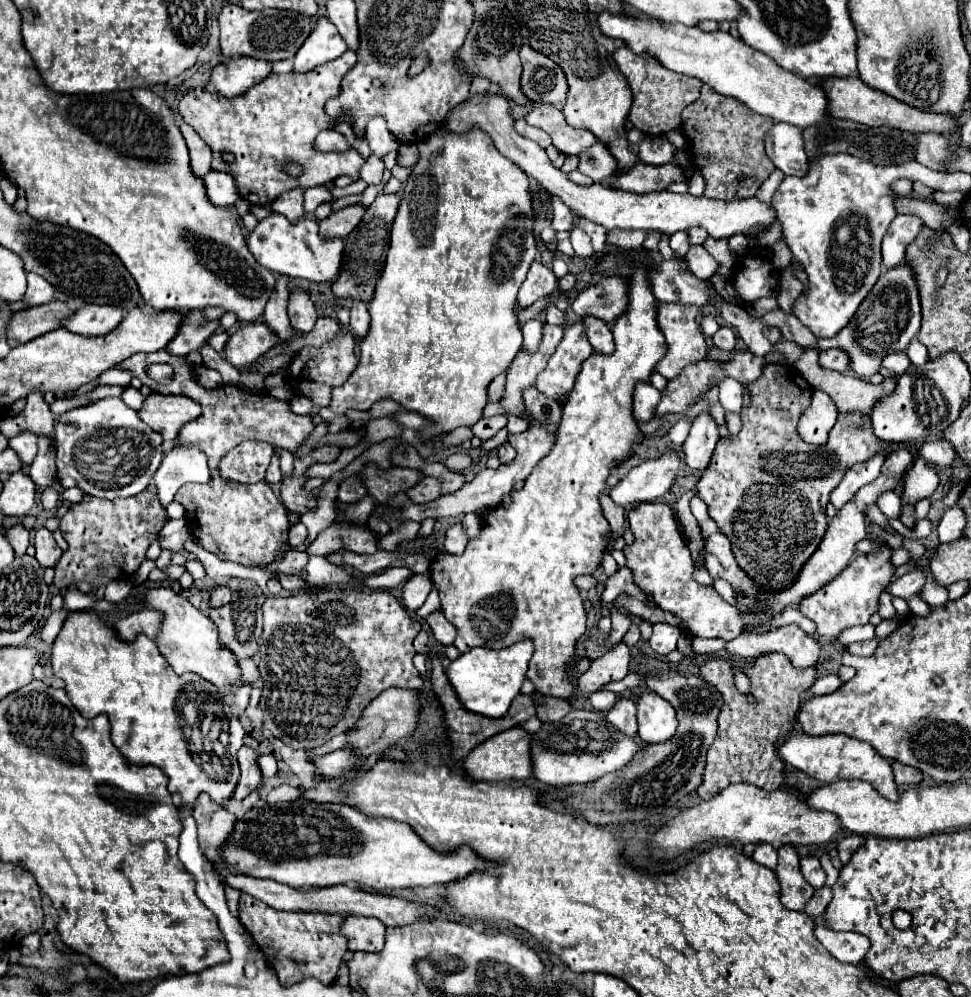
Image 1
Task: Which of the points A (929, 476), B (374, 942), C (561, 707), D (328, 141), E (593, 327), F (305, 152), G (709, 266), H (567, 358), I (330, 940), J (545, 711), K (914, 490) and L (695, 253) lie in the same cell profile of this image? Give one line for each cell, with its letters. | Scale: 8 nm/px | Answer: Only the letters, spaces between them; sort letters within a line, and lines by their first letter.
A K
B
C J
D
E
F
G L
H
I

